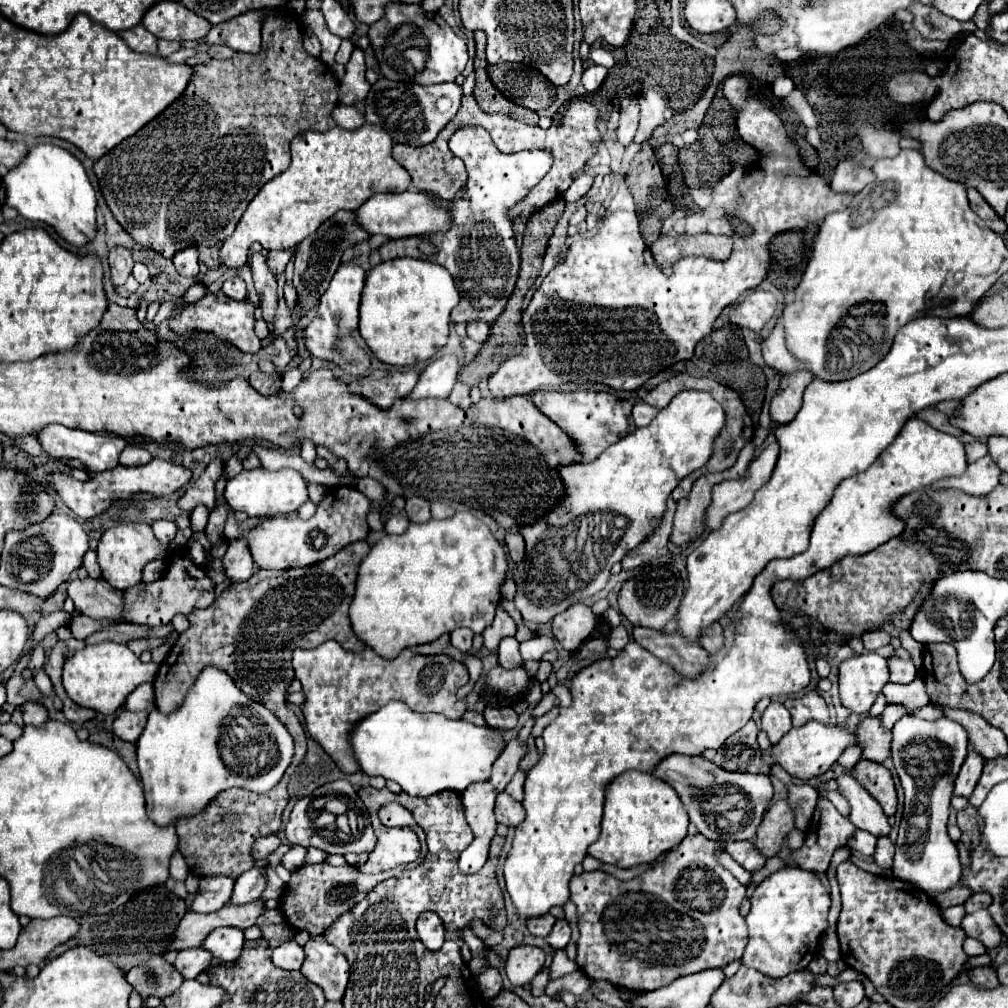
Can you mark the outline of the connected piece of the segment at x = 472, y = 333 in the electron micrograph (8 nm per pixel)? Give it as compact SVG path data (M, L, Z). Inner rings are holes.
M470 321L466 325L466 331L468 331L468 337L478 341L478 343L484 343L490 335L490 325L484 323L484 321Z

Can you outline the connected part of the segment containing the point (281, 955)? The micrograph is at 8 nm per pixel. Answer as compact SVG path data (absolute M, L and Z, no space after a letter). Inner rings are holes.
M286 941L280 947L274 949L272 961L276 967L292 971L292 969L300 969L302 961L304 961L304 951L296 941Z

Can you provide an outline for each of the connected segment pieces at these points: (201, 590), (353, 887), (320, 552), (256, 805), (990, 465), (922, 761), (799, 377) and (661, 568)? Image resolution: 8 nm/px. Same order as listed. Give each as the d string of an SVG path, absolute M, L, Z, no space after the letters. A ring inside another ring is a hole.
M184 549L172 557L168 573L154 583L136 585L124 591L124 621L138 623L148 627L168 625L176 613L192 613L192 609L204 609L214 601L214 581L206 575L202 567L198 567L190 553Z
M326 863L318 865L302 865L296 869L286 883L286 889L282 893L282 915L284 923L294 931L308 931L310 937L322 935L340 915L348 913L356 903L360 903L380 881L396 875L398 871L384 871L378 875L364 875L356 867L342 865L332 867Z
M334 487L326 491L326 497L320 501L318 511L310 519L304 521L296 515L270 517L270 519L264 519L254 529L242 533L240 539L248 539L248 549L252 551L252 559L258 569L308 567L332 557L348 543L366 539L368 511L370 511L370 501L358 489ZM314 539L324 539L324 541L314 541Z
M284 775L284 779L280 779L280 783L264 795L254 795L250 791L232 787L230 791L220 793L216 797L216 801L210 803L210 807L204 813L200 813L196 817L180 819L180 823L176 823L178 849L184 855L190 871L198 877L228 875L228 877L236 879L244 871L252 869L252 865L254 865L254 859L250 857L252 843L258 837L278 833L278 829L282 825L282 811L286 809L288 799L290 799L286 793L288 779L290 777ZM226 813L234 815L232 827L224 827Z
M982 457L976 463L970 463L970 467L960 477L948 477L932 483L932 489L962 489L970 495L988 495L1000 481L1000 469L992 461L992 457Z
M904 715L892 729L892 761L904 787L904 815L896 841L892 875L918 885L930 897L948 891L960 881L958 849L946 833L954 779L968 753L968 733L948 717L926 721Z
M798 371L780 381L780 389L776 391L770 403L770 417L774 423L786 425L796 417L796 413L802 407L802 393L810 381L812 381L810 371Z
M646 563L638 567L628 581L624 581L618 593L618 605L622 615L626 615L626 619L632 625L642 625L660 631L676 615L682 595L684 595L682 577L676 567L672 567L670 563Z

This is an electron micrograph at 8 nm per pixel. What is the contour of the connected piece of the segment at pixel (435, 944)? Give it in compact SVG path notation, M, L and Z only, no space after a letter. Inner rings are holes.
M432 911L422 913L418 923L416 923L416 929L418 929L420 941L428 949L436 951L436 949L442 947L442 943L444 943L444 925L442 925L440 917L436 917L436 913L432 913Z

